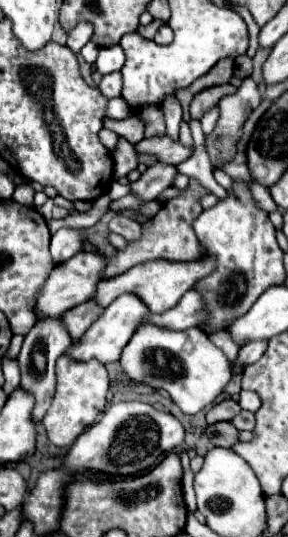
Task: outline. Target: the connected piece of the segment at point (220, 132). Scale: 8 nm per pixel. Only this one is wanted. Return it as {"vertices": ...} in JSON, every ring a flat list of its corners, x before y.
{"vertices":[[246,77,234,95,228,95,218,103,220,117,214,131,206,139,206,149,214,169,220,169,224,163,234,159,242,127,258,105,260,93,252,77]]}

